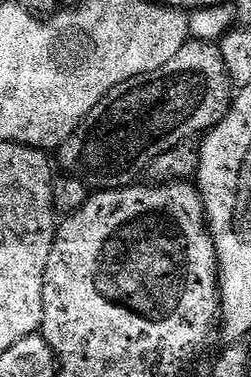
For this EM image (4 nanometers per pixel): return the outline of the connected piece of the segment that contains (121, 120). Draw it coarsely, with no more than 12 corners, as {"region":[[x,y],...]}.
{"region":[[187,39],[88,111],[63,174],[120,189],[220,124],[221,48]]}

